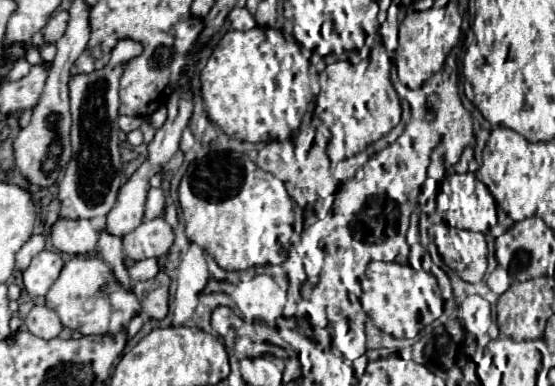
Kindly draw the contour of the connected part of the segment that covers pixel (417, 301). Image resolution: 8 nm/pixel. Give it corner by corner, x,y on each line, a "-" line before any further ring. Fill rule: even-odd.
369,263
365,277
361,281
361,305
363,311
371,317
371,321
383,331
393,337
415,337
423,327
427,327
433,321
433,315
427,309
427,303
421,293
413,293
415,281
413,281
413,267
411,265
399,265
399,263

